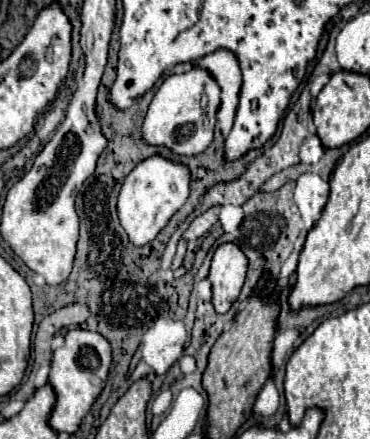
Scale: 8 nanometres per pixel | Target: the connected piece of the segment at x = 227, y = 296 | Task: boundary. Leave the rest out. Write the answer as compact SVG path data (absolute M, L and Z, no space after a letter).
M222 244L212 260L208 280L212 282L212 304L218 314L226 314L238 298L248 270L248 260L236 244Z

